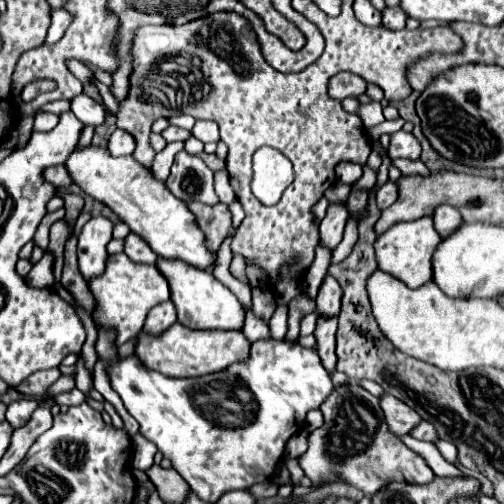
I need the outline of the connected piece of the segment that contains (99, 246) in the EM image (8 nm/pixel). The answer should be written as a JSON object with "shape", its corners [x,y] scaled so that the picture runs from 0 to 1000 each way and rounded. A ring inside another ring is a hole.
{"shape":[[[210,429],[179,433],[155,468],[155,516],[159,540],[171,556],[206,540],[214,512],[210,484],[222,476],[222,440]]]}

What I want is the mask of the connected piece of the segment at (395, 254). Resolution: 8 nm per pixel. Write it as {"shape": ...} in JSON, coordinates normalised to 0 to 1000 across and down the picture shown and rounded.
{"shape":[[[837,429],[817,440],[786,440],[762,464],[754,464],[750,476],[742,480],[746,524],[754,536],[786,548],[806,567],[829,571],[833,563],[845,563],[849,556],[857,556],[857,500],[865,496],[865,484],[873,476],[877,472],[861,456],[853,429]]]}

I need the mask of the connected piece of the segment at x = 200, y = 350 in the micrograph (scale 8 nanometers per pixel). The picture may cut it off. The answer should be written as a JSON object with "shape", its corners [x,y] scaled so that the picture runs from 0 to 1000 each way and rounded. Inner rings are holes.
{"shape":[[[349,639],[317,663],[294,663],[282,655],[270,671],[266,702],[298,734],[321,738],[325,746],[385,750],[385,746],[421,742],[429,734],[437,738],[452,730],[452,722],[464,722],[468,714],[488,714],[492,687],[496,679],[476,655],[377,655],[357,639]]]}

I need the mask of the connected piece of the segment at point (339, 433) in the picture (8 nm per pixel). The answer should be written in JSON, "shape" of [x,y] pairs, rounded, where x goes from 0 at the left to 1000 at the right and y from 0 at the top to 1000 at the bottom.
{"shape":[[[698,758],[694,766],[663,770],[663,778],[651,786],[651,798],[635,806],[639,825],[643,825],[643,845],[623,853],[611,869],[611,893],[591,909],[595,929],[603,940],[619,952],[619,964],[631,960],[631,952],[687,952],[690,960],[714,968],[722,980],[746,980],[762,972],[774,956],[810,956],[810,960],[849,960],[861,952],[861,937],[845,921],[845,913],[817,897],[790,865],[770,857],[770,845],[762,841],[762,821],[750,810],[750,790],[726,778],[722,770],[710,766],[710,758]]]}

